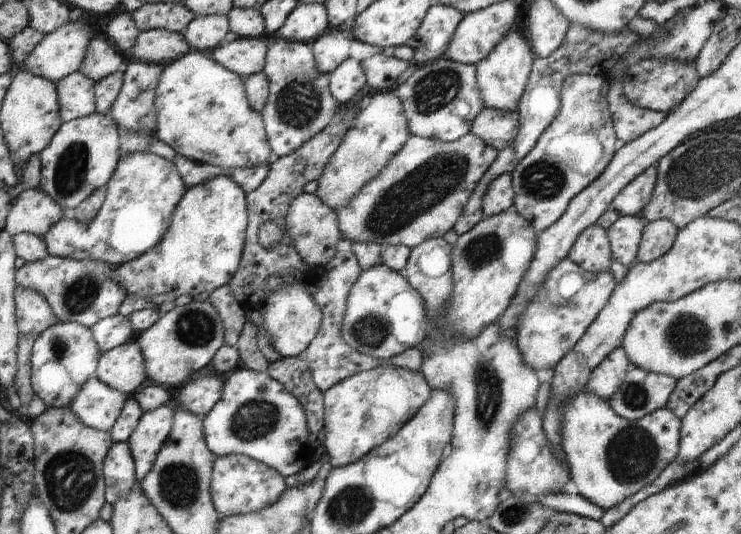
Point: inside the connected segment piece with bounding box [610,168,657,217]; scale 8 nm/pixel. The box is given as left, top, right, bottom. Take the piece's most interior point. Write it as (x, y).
(632, 199)

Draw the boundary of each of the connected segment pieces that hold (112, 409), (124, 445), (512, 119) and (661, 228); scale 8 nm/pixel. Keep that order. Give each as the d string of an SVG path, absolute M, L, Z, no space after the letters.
M93 375L82 384L80 392L68 407L86 426L109 432L130 397L127 393L110 388Z
M127 442L113 443L103 462L105 502L116 504L136 484L135 464Z
M484 108L474 118L471 132L497 151L501 151L512 144L512 140L518 134L518 126L520 126L520 116L517 110L503 112Z
M669 220L646 222L642 240L638 246L637 261L648 264L668 254L678 236L677 231L676 226Z

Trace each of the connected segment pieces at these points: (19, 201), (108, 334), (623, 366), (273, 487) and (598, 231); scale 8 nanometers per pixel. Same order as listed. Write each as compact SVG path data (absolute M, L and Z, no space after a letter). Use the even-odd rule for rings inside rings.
M40 187L25 190L17 196L6 218L4 229L12 236L30 233L39 237L69 216Z
M118 313L100 320L91 329L102 353L134 340L137 335L130 324L130 319Z
M624 347L616 348L592 370L586 390L594 392L598 398L608 402L614 396L614 392L622 386L622 381L626 378L626 373L630 367Z
M249 456L217 457L213 462L211 497L216 510L224 517L248 514L274 504L287 488L284 479L285 476L282 476L274 468Z
M592 225L580 234L567 256L586 272L610 272L611 253L607 230Z

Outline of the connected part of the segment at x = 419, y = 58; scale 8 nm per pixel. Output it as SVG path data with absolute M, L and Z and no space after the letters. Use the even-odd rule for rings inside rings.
M440 4L431 6L415 36L406 42L415 53L413 66L442 59L442 54L452 40L452 35L462 18L464 15L451 6Z

